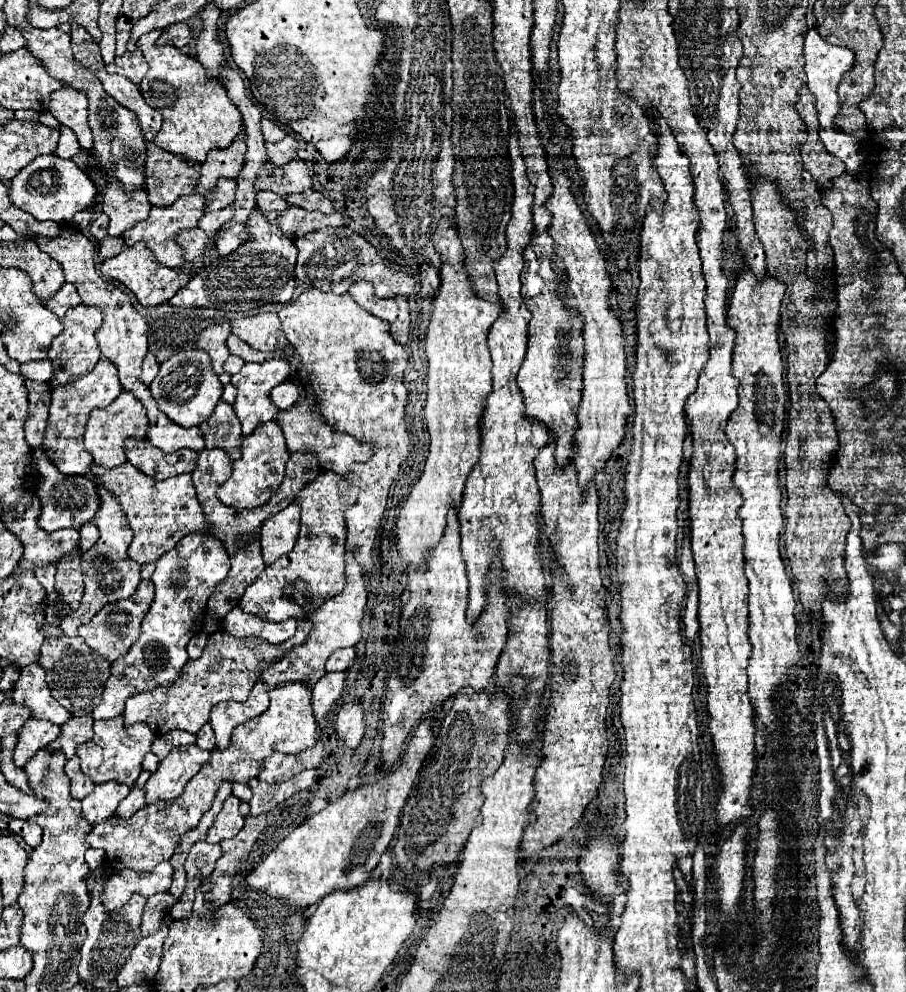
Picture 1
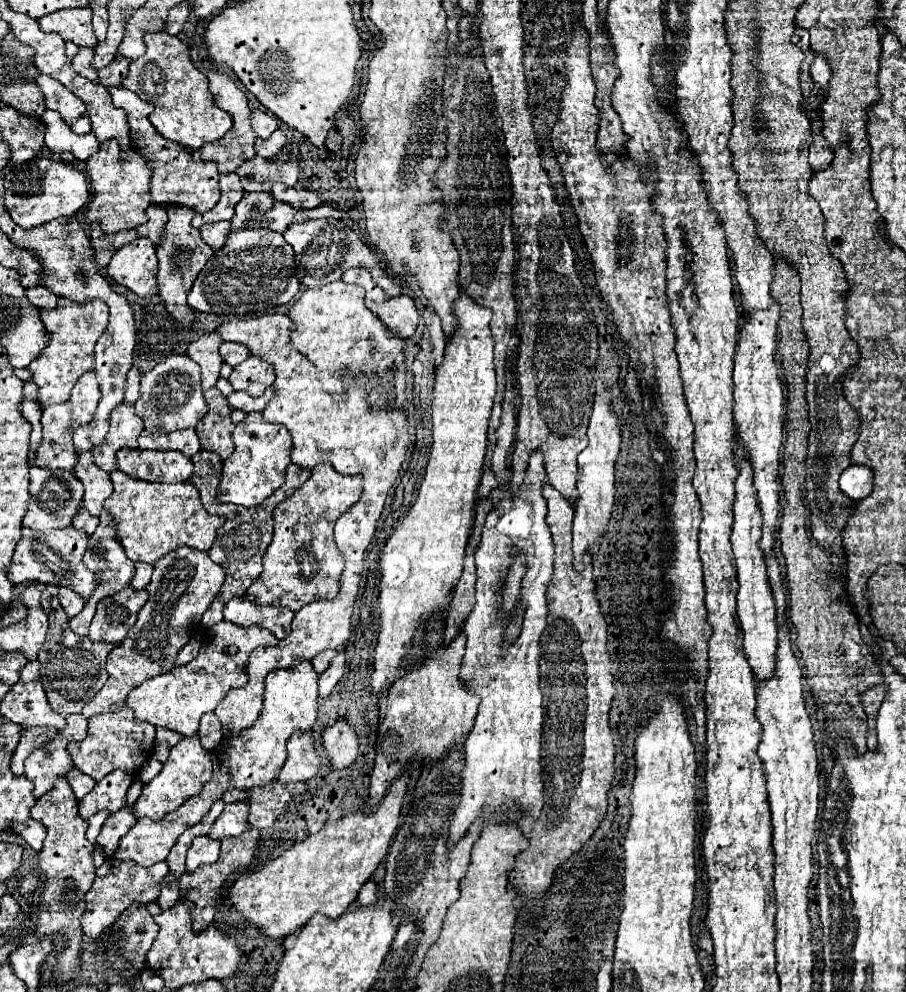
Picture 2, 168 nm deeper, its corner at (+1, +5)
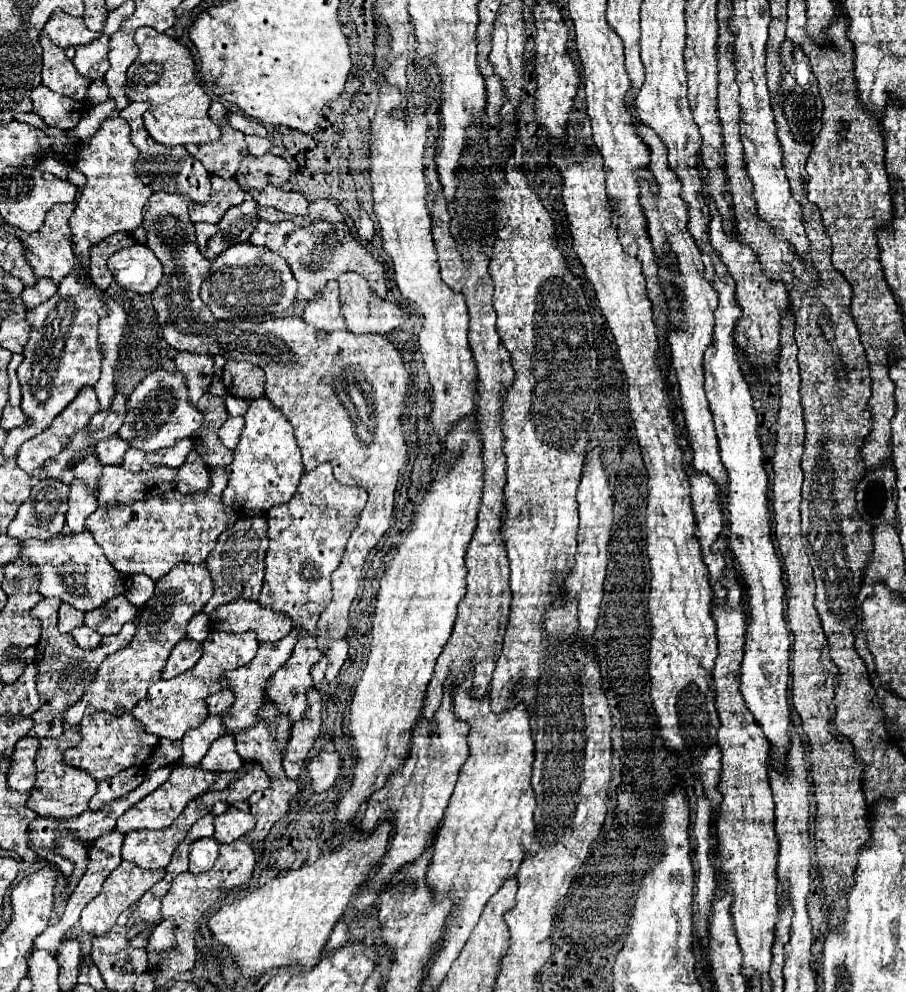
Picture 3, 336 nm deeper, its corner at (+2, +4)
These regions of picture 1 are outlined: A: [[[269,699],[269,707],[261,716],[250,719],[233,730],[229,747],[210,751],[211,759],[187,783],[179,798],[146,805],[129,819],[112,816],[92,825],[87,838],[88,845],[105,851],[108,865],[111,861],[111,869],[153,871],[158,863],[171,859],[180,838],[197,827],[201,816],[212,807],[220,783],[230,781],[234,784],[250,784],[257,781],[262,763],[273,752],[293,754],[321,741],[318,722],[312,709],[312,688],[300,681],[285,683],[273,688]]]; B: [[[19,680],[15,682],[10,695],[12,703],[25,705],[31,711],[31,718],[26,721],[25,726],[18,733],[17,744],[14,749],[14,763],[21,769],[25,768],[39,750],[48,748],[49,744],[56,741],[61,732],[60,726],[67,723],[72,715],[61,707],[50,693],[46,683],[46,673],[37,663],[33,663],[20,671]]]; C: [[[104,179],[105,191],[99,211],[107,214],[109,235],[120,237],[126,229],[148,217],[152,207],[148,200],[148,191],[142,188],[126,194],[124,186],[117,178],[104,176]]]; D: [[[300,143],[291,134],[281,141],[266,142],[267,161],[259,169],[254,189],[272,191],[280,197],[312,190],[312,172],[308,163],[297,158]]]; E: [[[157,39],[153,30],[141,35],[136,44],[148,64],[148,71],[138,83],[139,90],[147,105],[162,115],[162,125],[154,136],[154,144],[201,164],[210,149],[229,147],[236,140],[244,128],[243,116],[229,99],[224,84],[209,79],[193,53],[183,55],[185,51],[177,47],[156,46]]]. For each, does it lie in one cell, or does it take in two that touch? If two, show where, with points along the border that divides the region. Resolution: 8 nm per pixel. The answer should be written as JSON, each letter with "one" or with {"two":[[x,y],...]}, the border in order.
{"A":"one","B":{"two":[[31,718],[45,719],[59,726]]},"C":"one","D":{"two":[[296,158],[288,160],[281,166],[267,160]]},"E":"one"}

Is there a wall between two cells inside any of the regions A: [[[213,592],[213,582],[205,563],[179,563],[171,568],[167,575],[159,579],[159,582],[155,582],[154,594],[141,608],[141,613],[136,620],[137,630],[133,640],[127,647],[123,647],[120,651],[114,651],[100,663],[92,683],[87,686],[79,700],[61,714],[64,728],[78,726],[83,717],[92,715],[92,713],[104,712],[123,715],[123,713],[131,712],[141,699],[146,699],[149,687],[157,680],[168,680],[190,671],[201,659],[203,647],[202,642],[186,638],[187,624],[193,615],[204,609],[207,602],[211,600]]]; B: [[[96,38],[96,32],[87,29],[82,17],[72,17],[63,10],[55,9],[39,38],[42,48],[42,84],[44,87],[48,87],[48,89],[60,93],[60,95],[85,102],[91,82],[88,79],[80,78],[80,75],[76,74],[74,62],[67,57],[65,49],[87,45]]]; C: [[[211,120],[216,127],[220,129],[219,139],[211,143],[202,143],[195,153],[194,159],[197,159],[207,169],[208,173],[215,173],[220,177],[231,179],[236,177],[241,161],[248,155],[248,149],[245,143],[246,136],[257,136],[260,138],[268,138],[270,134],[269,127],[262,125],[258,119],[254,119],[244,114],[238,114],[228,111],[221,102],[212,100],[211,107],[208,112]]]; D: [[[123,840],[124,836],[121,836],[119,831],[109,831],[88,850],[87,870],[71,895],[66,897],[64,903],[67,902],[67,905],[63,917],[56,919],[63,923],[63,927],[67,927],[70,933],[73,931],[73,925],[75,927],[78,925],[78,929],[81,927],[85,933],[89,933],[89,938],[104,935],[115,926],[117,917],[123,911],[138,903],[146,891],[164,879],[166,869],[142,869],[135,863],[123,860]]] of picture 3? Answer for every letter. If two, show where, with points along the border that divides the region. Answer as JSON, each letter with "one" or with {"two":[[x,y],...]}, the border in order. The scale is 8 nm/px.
{"A":{"two":[[185,638],[168,654],[160,672],[161,678]]},"B":{"two":[[42,33],[56,46],[64,50]]},"C":{"two":[[228,111],[224,116],[227,121],[246,135]]},"D":{"two":[[124,860],[108,875],[97,894],[80,911],[78,924]]}}

